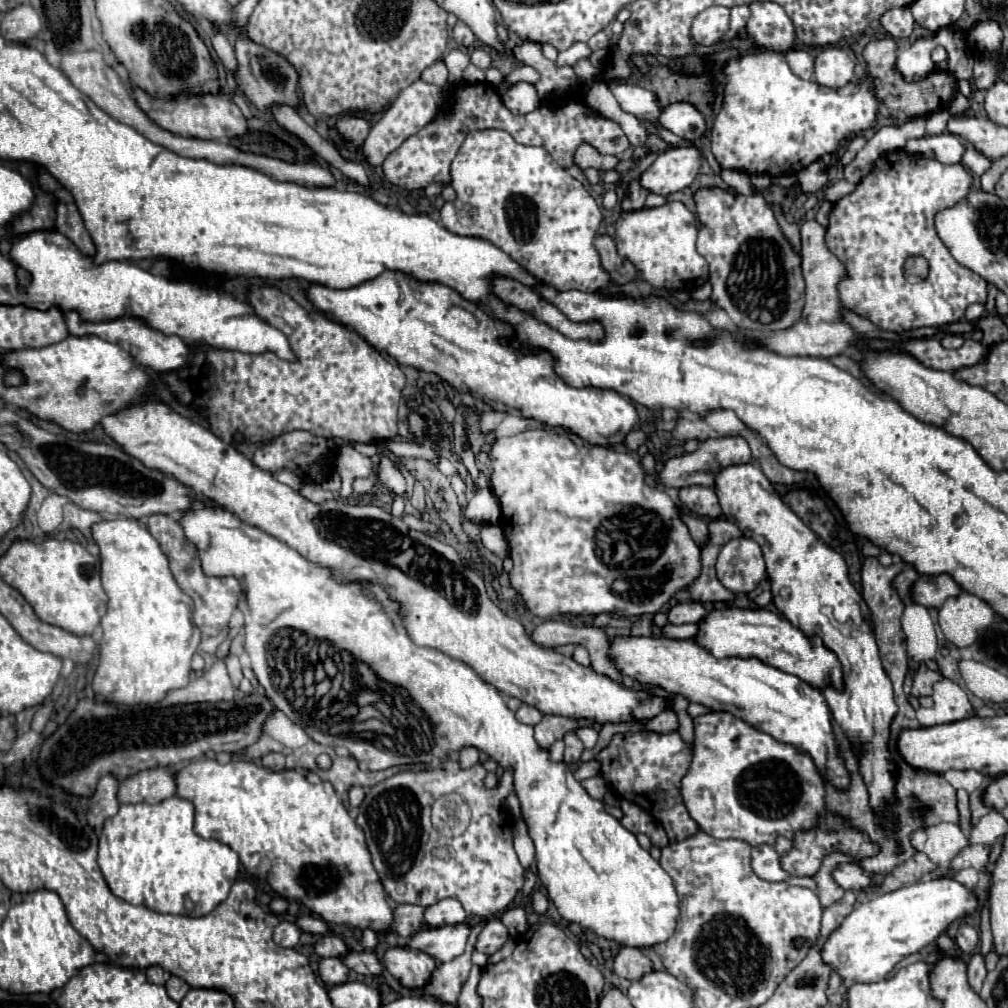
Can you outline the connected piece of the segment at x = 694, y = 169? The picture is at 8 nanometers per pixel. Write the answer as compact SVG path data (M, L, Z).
M669 147L639 175L639 183L649 193L675 193L691 185L701 169L701 161L703 155L695 147Z

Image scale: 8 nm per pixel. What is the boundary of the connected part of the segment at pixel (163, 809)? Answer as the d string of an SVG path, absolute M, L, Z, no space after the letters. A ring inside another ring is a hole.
M169 797L157 805L121 805L119 813L105 821L99 837L99 867L111 891L131 905L203 917L227 899L239 873L239 857L221 841L199 837L193 831L193 805Z

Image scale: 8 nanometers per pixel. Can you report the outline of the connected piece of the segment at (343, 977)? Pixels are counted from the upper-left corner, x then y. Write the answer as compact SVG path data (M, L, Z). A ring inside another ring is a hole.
M321 959L319 977L323 979L325 985L339 985L347 981L349 969L339 959Z

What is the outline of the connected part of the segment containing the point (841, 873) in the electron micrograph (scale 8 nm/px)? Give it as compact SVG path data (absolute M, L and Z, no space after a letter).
M841 863L837 865L833 871L833 881L843 887L843 889L853 889L853 891L859 891L859 889L865 889L873 883L871 875L863 873L863 869L855 863Z

